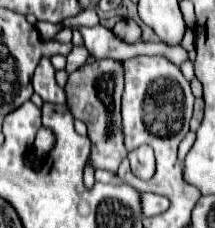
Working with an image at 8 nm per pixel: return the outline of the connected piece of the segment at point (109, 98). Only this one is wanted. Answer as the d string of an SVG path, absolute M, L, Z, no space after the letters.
M96 60L90 66L80 66L78 70L74 70L64 88L66 106L70 108L74 118L80 118L88 126L90 140L92 140L90 160L94 168L118 170L120 162L128 156L128 150L124 146L122 116L120 116L122 86L124 86L122 62L120 60Z

